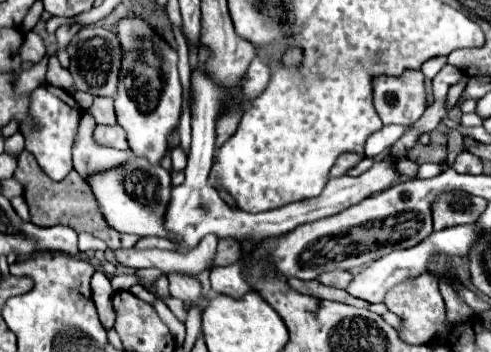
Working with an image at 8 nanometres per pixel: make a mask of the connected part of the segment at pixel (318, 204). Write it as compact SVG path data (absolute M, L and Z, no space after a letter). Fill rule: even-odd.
M199 46L199 60L197 66L191 72L191 90L193 90L193 104L191 104L191 128L193 128L193 138L191 138L191 150L189 150L189 158L187 158L187 168L185 168L185 182L181 186L173 186L171 190L171 202L167 204L167 214L163 216L163 224L167 226L167 232L171 232L175 236L175 240L171 238L155 238L155 236L147 236L147 238L139 238L137 244L133 246L135 250L147 250L147 248L159 248L159 250L183 250L187 246L197 246L205 236L213 234L219 240L223 238L233 238L239 242L245 240L253 240L259 242L261 238L267 236L281 236L293 228L297 228L299 224L305 222L313 222L331 214L337 214L357 202L361 202L367 196L373 196L385 188L389 188L393 182L397 182L399 170L395 170L395 162L399 162L399 158L391 158L391 154L385 154L383 158L379 158L367 172L363 172L361 176L341 176L341 178L331 178L327 182L327 186L323 188L323 192L315 198L307 198L307 202L293 202L291 206L283 206L283 208L275 208L275 210L267 210L267 212L259 212L259 214L247 214L245 210L239 210L237 206L229 206L219 194L217 190L213 190L207 184L207 176L211 170L211 162L213 162L213 152L215 152L215 142L217 142L217 120L223 116L223 112L229 106L229 98L239 100L241 104L249 104L249 100L245 100L245 76L237 82L237 86L233 90L227 92L219 82L215 82L215 78L207 72L207 62L211 58L209 48L207 46Z

